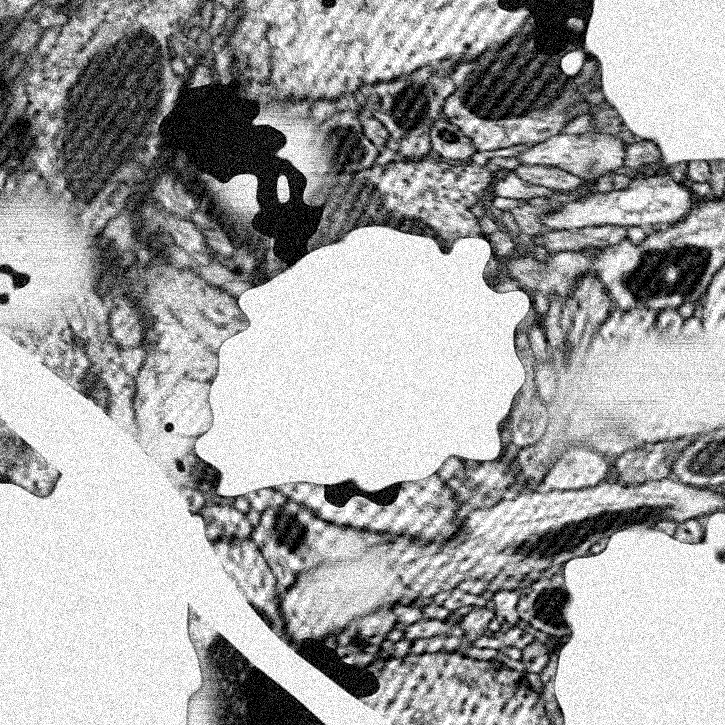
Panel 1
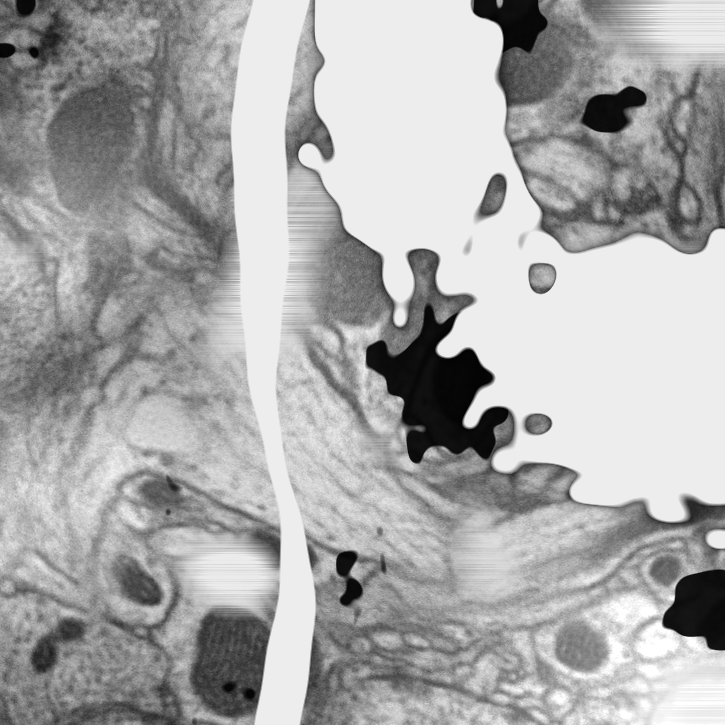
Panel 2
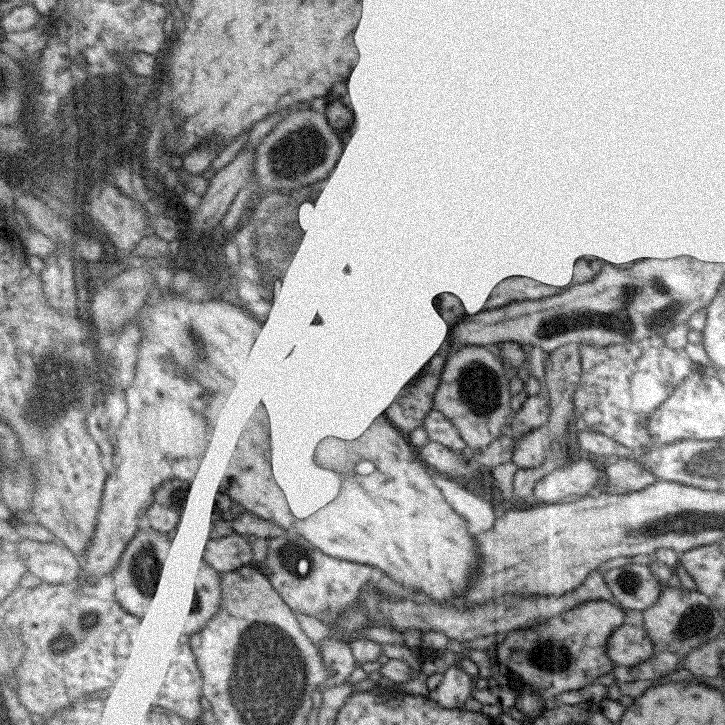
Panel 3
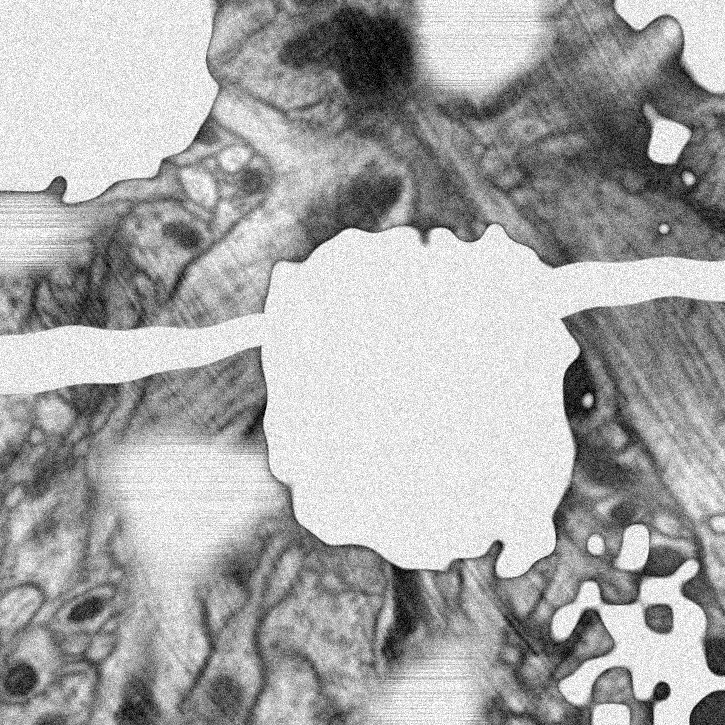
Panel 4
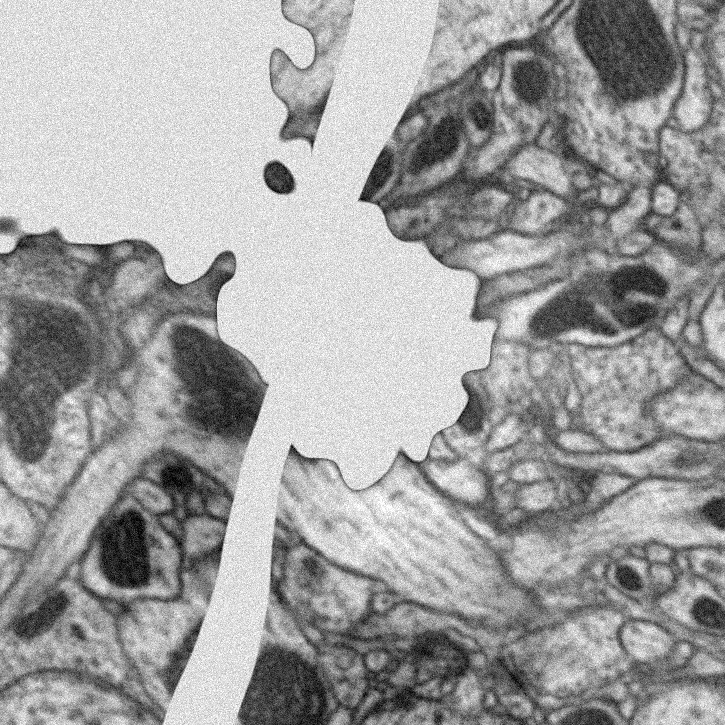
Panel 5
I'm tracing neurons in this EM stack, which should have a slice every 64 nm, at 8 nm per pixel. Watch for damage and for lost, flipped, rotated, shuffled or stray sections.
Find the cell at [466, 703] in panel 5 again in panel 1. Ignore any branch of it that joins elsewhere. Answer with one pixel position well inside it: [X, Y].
[477, 624]

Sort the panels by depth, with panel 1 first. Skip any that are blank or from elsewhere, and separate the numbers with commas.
1, 2, 3, 4, 5

